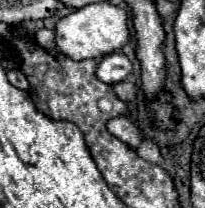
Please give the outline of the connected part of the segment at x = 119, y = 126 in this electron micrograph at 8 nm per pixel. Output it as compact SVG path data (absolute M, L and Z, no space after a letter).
M127 117L111 119L111 121L107 123L107 129L109 129L117 139L125 141L127 145L131 145L133 149L137 149L137 147L141 145L141 141L143 141L139 129L137 129L137 127L135 127Z

